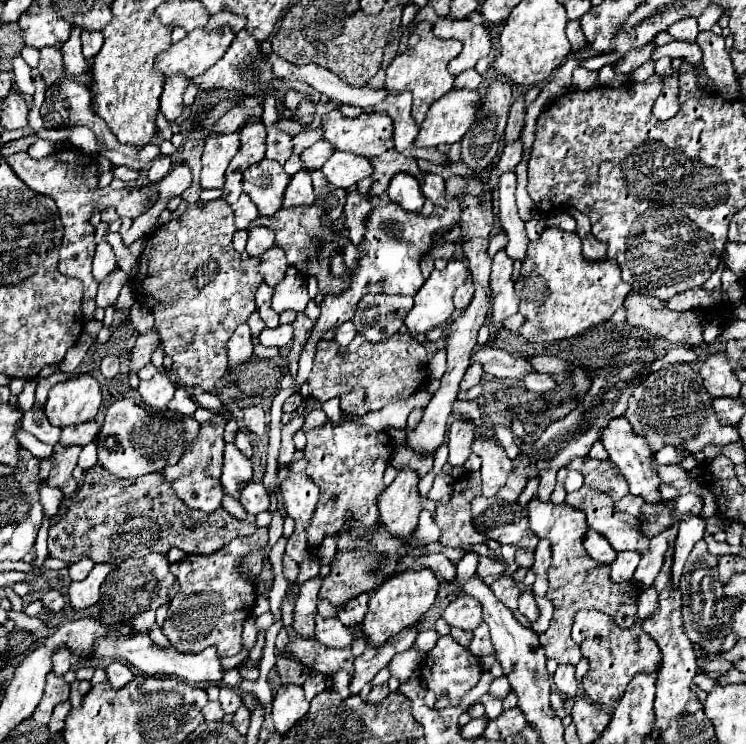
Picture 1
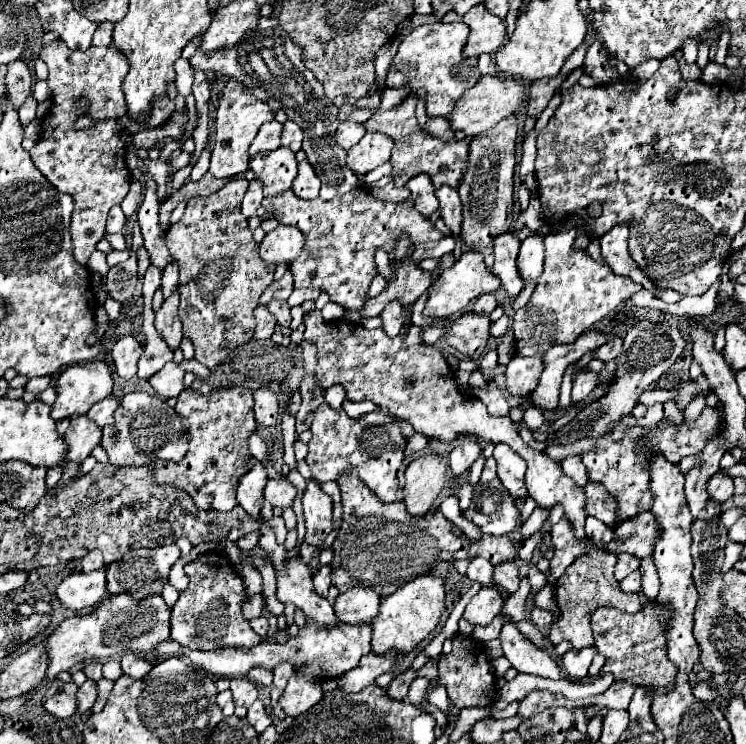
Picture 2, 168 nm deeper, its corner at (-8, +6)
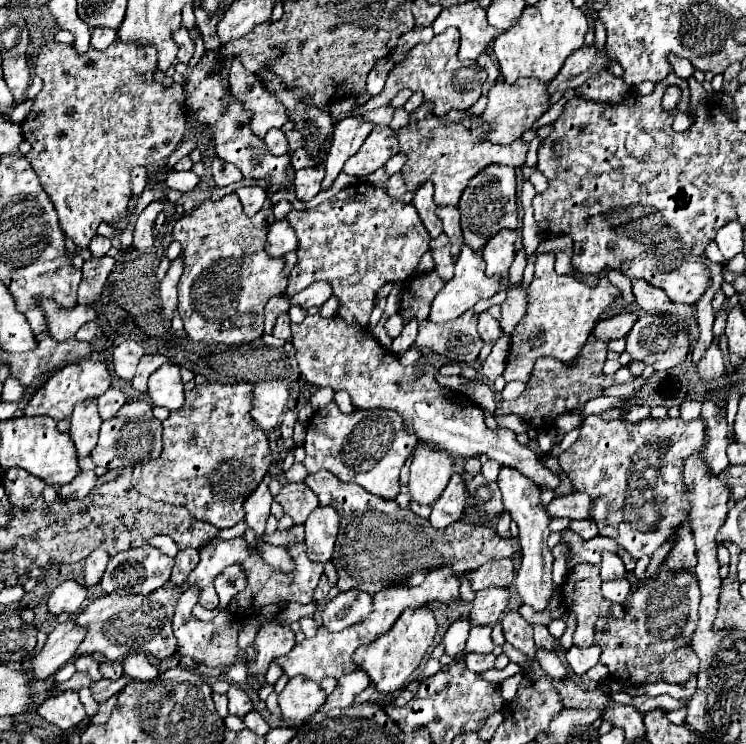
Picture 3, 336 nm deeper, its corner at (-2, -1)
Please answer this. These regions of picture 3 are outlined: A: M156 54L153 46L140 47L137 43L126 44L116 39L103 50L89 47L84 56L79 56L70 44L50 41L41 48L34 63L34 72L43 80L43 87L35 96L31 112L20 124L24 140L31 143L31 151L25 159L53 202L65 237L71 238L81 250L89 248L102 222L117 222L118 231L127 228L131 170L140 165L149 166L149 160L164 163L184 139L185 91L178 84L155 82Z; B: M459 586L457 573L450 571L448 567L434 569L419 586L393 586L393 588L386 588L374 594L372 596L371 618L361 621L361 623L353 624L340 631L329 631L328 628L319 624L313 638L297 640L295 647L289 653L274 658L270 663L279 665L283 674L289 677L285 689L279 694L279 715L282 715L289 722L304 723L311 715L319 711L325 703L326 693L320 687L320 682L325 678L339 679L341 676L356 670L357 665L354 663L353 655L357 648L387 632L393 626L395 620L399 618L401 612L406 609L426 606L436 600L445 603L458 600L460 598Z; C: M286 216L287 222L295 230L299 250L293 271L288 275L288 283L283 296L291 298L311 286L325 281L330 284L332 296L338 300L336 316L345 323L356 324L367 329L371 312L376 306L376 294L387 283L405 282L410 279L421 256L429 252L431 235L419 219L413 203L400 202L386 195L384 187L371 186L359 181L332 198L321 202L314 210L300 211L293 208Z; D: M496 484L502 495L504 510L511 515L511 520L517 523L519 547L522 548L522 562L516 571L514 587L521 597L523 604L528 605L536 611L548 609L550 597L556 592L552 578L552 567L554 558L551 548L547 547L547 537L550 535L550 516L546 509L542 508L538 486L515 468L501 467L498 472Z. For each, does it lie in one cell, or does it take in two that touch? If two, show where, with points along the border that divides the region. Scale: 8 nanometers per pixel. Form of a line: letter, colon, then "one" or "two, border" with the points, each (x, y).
A: one
B: two, border (289, 679), (293, 676), (301, 675), (312, 679), (319, 685)
C: one
D: one

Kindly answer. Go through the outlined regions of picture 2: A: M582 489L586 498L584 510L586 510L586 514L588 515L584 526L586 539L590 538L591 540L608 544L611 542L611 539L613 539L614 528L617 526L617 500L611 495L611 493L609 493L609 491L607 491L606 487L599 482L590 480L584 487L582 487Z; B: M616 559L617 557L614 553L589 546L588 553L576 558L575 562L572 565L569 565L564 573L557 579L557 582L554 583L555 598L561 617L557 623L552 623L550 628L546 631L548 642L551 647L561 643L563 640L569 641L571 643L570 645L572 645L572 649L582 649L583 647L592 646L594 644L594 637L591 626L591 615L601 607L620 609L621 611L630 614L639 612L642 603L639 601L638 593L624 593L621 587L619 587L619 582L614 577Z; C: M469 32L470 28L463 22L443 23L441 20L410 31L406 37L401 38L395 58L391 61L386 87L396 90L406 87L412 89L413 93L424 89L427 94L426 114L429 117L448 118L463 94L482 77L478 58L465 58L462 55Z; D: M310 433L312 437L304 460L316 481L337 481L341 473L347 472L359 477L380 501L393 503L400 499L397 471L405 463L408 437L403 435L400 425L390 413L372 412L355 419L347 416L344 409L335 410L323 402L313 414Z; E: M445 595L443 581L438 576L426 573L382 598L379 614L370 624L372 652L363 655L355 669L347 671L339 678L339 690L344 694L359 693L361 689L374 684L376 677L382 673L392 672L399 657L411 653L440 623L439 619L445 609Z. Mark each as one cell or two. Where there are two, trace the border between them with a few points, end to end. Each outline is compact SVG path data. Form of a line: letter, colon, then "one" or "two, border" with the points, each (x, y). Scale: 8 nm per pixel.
A: two, border (588, 516), (594, 516), (613, 528)
B: one
C: one
D: one
E: two, border (372, 652), (382, 655), (393, 651), (399, 656)

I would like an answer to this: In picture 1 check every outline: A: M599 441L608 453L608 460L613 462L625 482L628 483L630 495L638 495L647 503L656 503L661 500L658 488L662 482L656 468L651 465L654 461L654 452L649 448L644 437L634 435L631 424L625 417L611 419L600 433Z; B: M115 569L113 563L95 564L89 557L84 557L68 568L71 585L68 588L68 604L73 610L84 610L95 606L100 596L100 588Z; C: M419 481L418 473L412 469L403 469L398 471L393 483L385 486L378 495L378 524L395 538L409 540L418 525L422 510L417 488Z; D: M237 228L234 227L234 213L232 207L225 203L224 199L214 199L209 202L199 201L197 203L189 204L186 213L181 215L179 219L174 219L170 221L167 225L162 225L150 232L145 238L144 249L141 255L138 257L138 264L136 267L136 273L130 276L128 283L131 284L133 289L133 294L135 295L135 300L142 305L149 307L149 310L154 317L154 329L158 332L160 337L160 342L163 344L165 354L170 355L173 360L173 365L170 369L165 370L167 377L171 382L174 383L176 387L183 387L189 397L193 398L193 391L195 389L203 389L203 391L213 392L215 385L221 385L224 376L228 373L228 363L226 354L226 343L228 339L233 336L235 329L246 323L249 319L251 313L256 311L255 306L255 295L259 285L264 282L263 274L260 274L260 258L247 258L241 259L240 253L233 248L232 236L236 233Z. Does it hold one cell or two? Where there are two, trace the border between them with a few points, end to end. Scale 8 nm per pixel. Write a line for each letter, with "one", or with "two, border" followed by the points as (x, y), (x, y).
A: one
B: two, border (95, 564), (84, 578), (72, 582)
C: one
D: one

